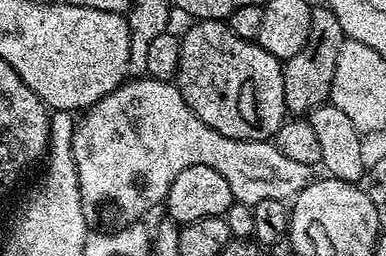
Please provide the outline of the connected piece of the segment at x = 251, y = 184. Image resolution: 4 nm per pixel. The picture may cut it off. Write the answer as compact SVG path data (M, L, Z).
M151 78L132 79L118 85L76 121L76 128L72 132L72 165L76 167L78 190L85 206L113 204L125 216L125 221L143 221L143 216L151 208L156 208L159 204L161 207L167 201L174 178L178 178L178 174L182 174L182 170L190 166L210 166L218 170L218 174L222 174L222 178L230 182L232 198L237 204L254 205L266 202L266 198L288 202L313 179L312 166L286 158L275 143L226 138L226 134L218 134L218 130L206 126L206 122L199 120L194 110L186 106L175 83Z

